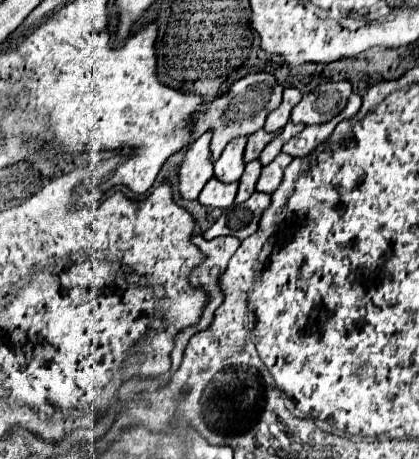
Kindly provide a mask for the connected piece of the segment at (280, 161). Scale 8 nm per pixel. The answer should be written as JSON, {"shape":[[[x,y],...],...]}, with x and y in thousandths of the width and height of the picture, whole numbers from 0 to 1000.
{"shape":[[[671,331],[642,362],[632,362],[623,375],[623,388],[613,392],[613,414],[637,418],[637,423],[656,418],[656,405],[666,405],[666,397],[675,397],[675,375],[695,357],[695,349],[699,344],[690,336]]]}

